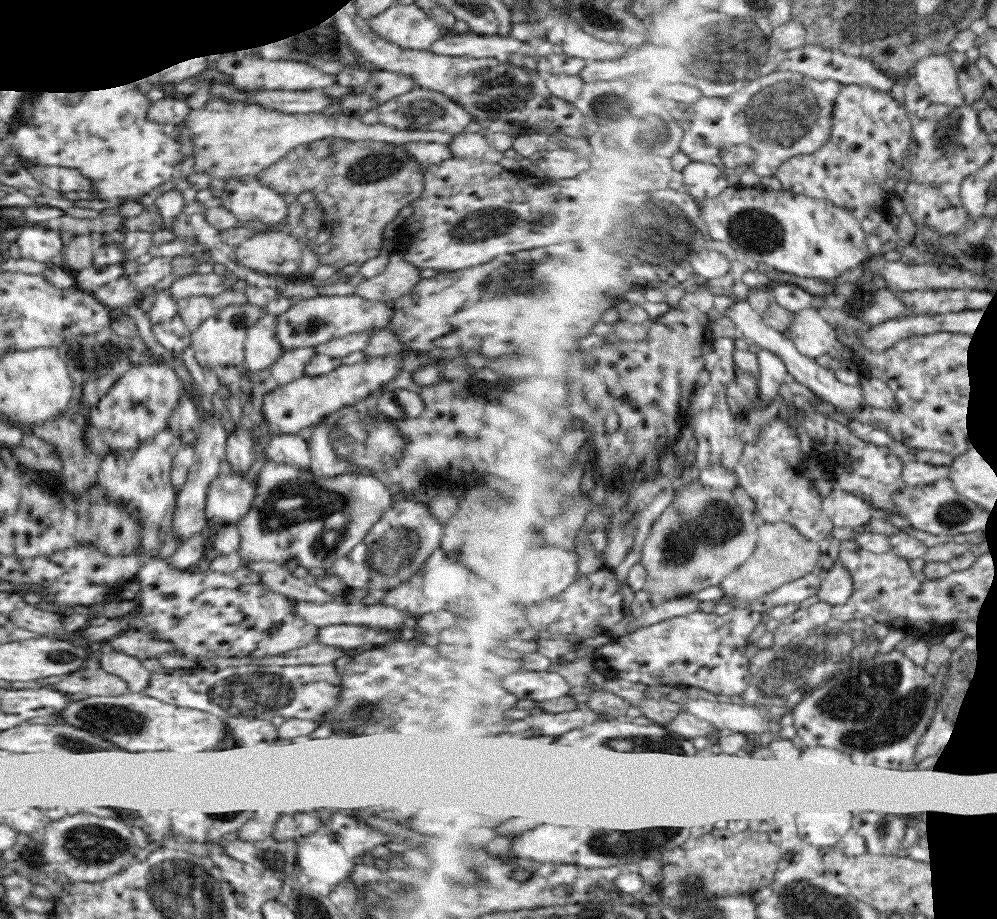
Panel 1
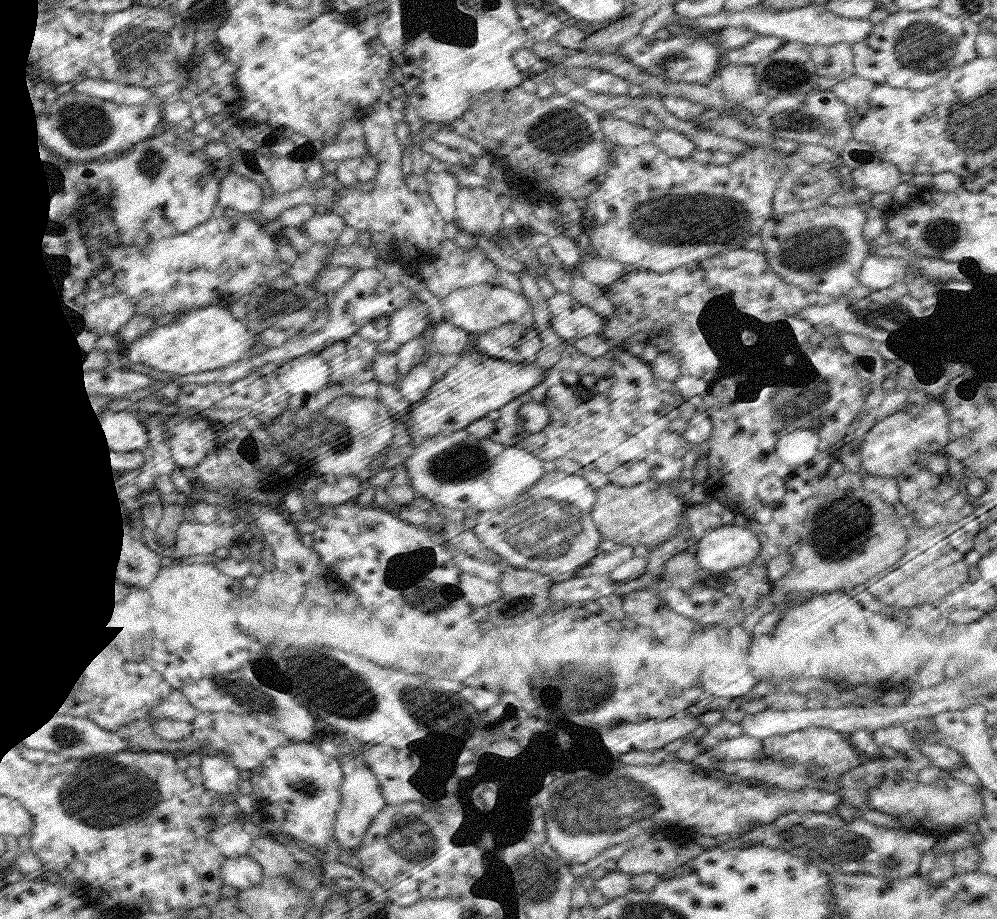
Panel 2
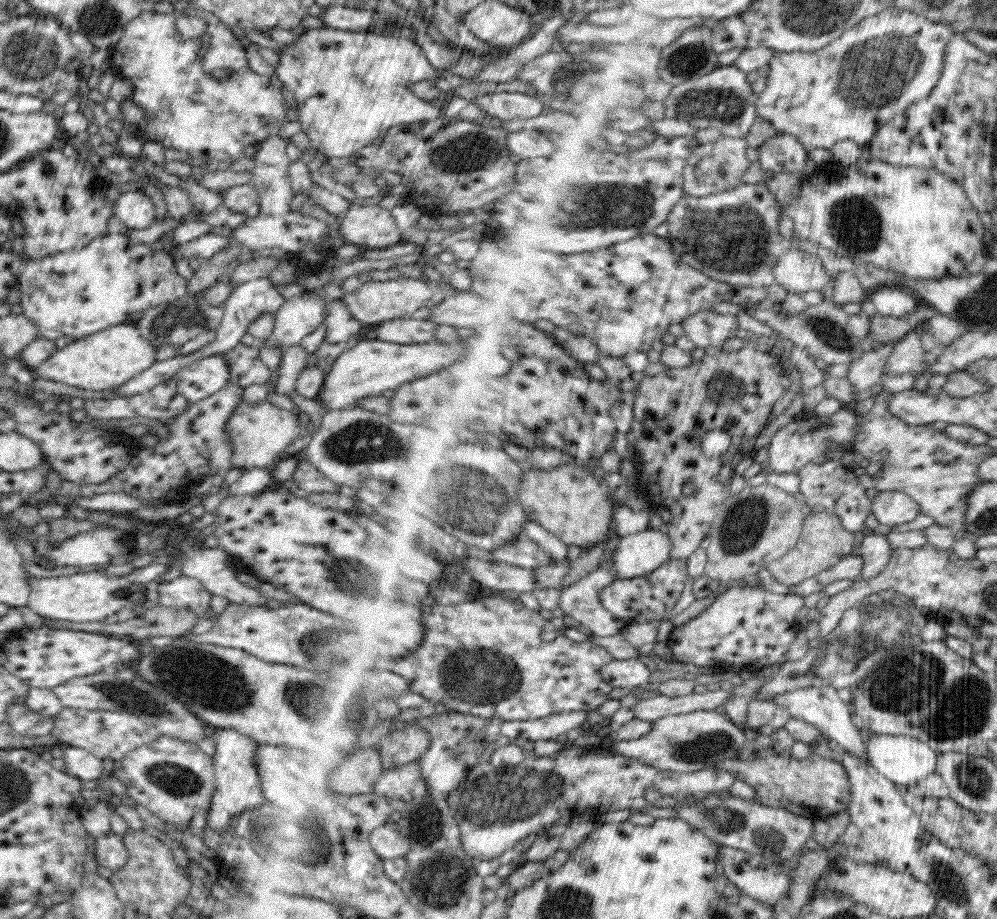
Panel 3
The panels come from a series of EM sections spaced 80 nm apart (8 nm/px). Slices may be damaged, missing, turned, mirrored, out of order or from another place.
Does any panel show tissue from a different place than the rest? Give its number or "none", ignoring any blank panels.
none

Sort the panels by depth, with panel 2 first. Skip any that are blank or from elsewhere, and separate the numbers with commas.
2, 3, 1

